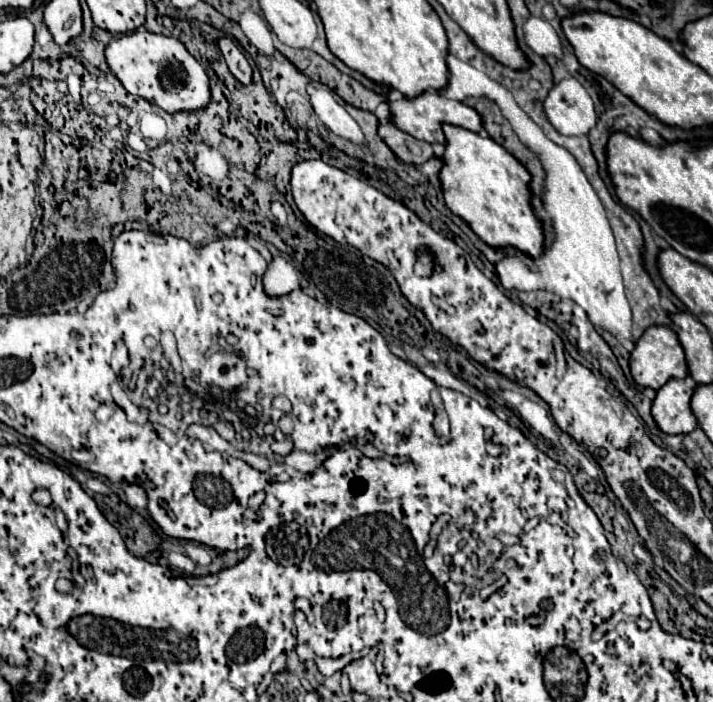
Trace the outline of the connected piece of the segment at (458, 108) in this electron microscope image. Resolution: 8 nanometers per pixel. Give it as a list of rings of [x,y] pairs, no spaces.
[[[423,93],[417,99],[405,99],[403,97],[399,101],[393,101],[391,103],[391,119],[399,129],[407,131],[415,139],[425,139],[427,143],[445,143],[443,123],[457,125],[457,127],[463,127],[463,129],[469,129],[475,133],[483,131],[481,115],[477,115],[477,111],[473,107],[467,107],[461,101],[451,101],[451,99],[437,95],[437,93]]]

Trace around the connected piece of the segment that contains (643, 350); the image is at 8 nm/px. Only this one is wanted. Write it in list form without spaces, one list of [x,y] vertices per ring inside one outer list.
[[[653,325],[649,327],[641,339],[635,343],[635,349],[631,351],[631,359],[629,359],[629,367],[631,367],[631,375],[633,379],[643,385],[643,387],[651,387],[651,389],[661,389],[671,377],[679,377],[685,379],[689,375],[689,367],[687,367],[687,359],[685,359],[685,351],[677,339],[677,333],[671,327],[665,325]]]

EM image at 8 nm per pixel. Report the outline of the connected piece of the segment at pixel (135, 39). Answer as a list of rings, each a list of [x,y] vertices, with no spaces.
[[[137,29],[109,41],[105,47],[105,59],[129,93],[141,95],[163,111],[197,111],[209,103],[209,79],[203,67],[175,37],[159,37],[157,33]]]

